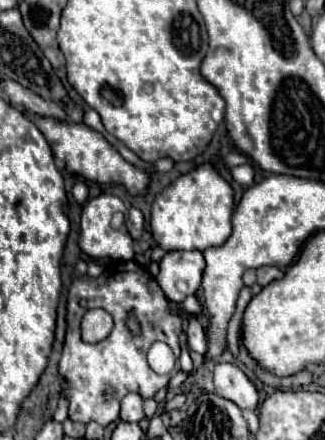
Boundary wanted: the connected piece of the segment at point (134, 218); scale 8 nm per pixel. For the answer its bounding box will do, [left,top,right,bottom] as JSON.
[126,208,144,240]

